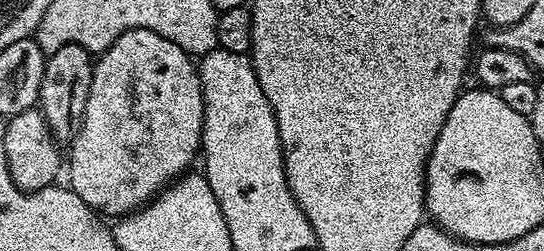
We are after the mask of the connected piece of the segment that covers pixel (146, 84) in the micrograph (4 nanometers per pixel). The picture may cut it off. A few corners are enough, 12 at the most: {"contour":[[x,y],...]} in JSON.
{"contour":[[150,29],[95,60],[66,159],[101,216],[197,162],[193,56]]}

